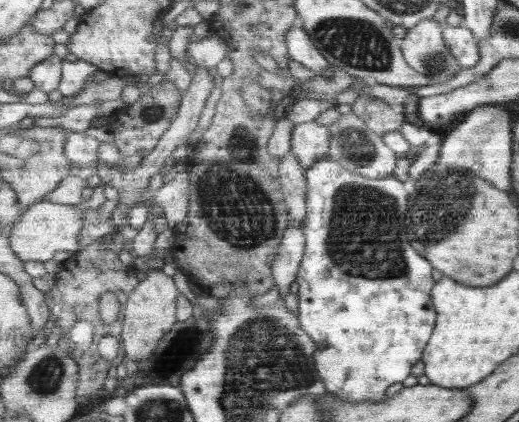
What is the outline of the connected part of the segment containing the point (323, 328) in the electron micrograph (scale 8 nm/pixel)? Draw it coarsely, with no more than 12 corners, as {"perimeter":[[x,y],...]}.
{"perimeter":[[327,154],[295,281],[329,393],[381,401],[435,327],[410,195]]}

